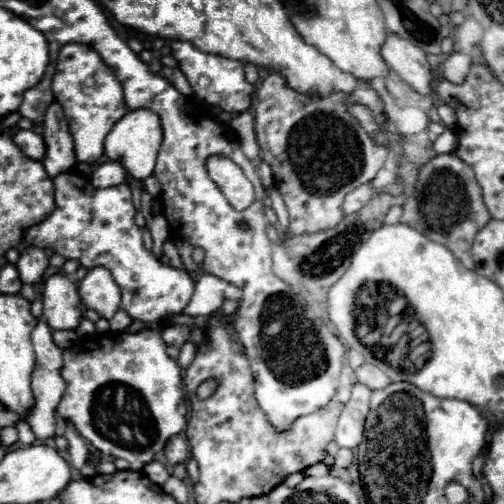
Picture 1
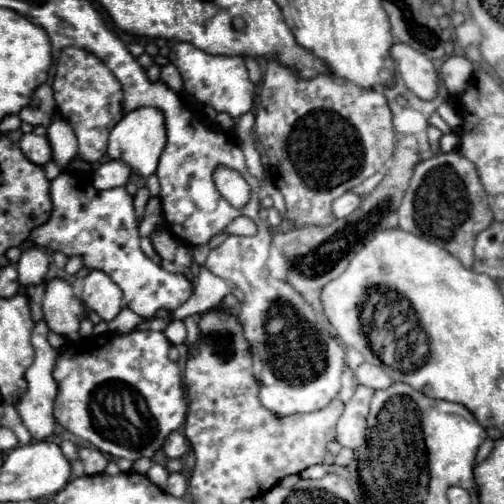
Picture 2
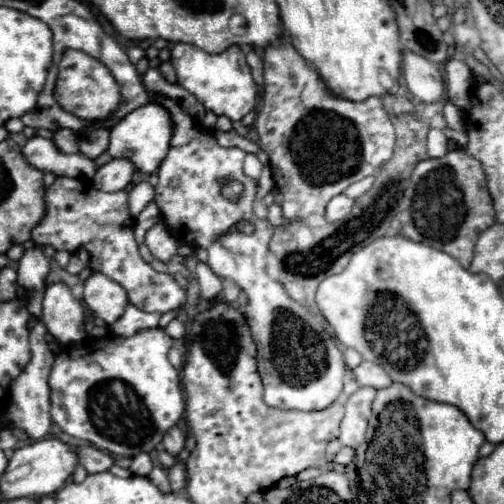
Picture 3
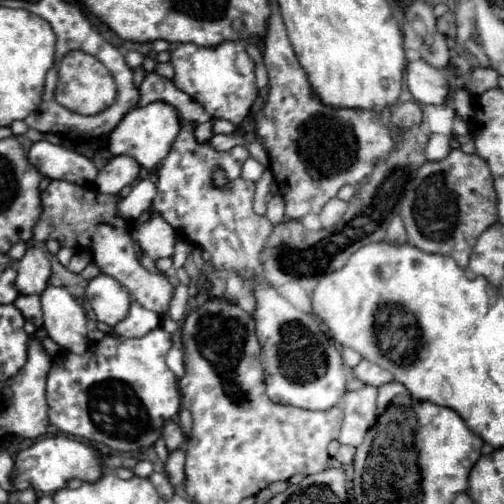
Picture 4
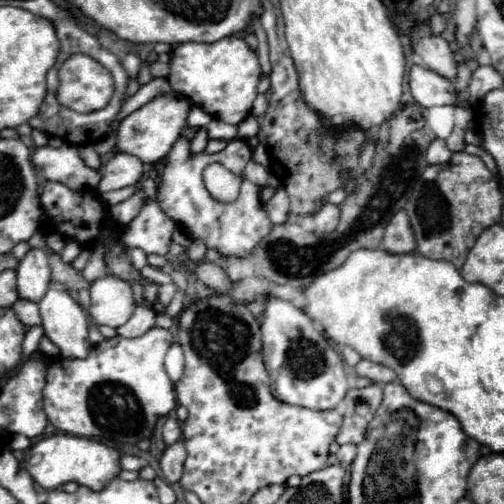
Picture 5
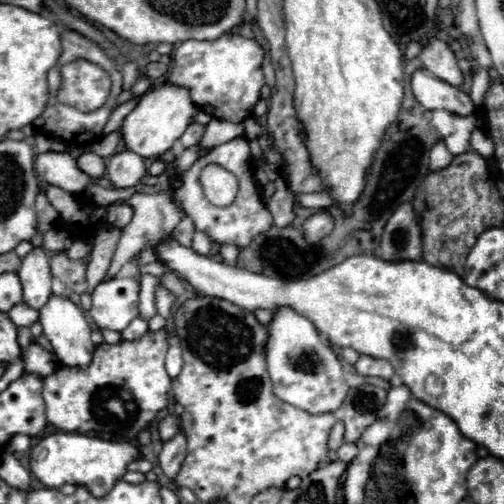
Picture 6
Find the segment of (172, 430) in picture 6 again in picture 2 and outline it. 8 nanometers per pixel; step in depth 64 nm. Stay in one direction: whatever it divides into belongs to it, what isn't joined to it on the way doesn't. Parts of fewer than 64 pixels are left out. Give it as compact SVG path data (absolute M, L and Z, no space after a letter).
M174 430L166 436L162 450L168 458L182 458L188 452L188 442L180 430Z

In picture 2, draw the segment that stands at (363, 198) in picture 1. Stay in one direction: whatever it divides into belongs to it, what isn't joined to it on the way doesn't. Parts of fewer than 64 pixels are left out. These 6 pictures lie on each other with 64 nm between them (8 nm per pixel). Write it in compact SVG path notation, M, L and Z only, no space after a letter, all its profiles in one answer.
M346 192L344 196L340 196L340 198L336 198L336 200L332 202L332 214L334 214L336 218L344 218L344 216L348 216L350 212L354 212L354 210L358 208L360 200L362 200L362 196L356 196L356 194Z

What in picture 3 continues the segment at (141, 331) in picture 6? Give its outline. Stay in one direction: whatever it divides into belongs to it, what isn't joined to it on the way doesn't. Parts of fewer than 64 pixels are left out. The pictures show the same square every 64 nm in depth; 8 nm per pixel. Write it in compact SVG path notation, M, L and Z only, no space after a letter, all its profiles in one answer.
M128 304L124 316L120 320L116 320L116 324L108 326L108 330L116 336L134 336L140 330L156 328L160 317L159 313L144 312L144 310L136 308L134 304Z

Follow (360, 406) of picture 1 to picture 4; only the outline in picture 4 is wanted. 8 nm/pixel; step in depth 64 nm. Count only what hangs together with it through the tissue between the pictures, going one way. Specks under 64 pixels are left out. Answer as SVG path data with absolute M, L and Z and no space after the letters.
M364 386L354 392L346 392L344 396L344 422L342 432L338 436L340 444L360 446L368 428L376 420L376 386Z

